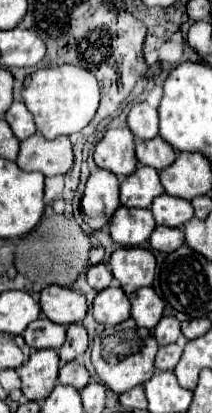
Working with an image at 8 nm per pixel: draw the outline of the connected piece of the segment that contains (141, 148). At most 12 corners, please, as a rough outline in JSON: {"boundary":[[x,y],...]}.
{"boundary":[[162,137],[136,143],[136,159],[162,171],[176,151]]}

